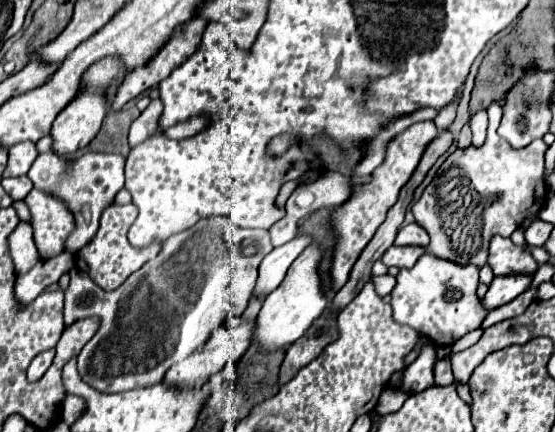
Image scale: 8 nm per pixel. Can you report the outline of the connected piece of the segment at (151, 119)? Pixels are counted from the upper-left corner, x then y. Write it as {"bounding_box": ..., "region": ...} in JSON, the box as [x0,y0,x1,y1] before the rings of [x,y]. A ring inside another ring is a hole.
{"bounding_box":[129,98,163,146],"region":[[[157,98],[153,99],[150,104],[140,113],[139,118],[131,124],[129,130],[129,144],[137,146],[151,138],[159,130],[159,118],[163,112],[163,103]]]}

